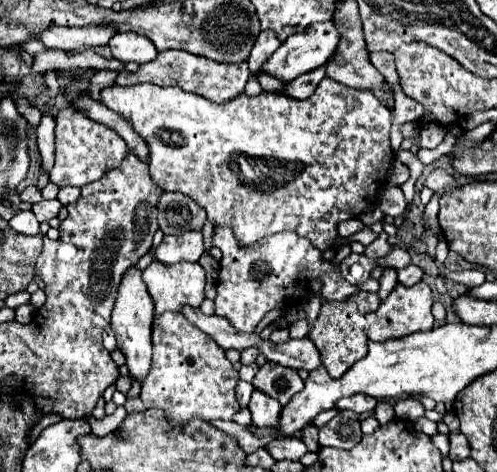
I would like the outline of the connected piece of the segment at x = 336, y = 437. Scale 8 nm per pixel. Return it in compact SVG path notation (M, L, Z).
M340 415L320 427L318 445L320 447L336 447L336 449L352 449L362 437L360 421L342 419Z

